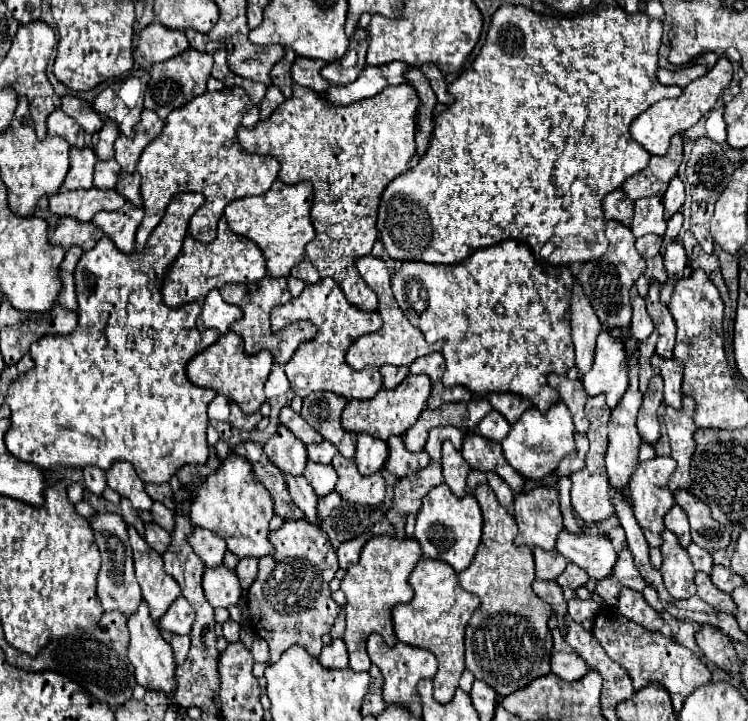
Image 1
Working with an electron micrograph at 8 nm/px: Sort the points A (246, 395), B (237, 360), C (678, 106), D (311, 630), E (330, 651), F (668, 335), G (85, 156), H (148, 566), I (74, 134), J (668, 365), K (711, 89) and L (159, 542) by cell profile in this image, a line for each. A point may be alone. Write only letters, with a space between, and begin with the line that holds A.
A B
C K
D
E
F
G
H
I
J
L

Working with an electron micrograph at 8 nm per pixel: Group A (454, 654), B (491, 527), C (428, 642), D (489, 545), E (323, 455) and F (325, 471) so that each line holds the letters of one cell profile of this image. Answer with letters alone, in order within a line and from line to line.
A C
B D
E
F

